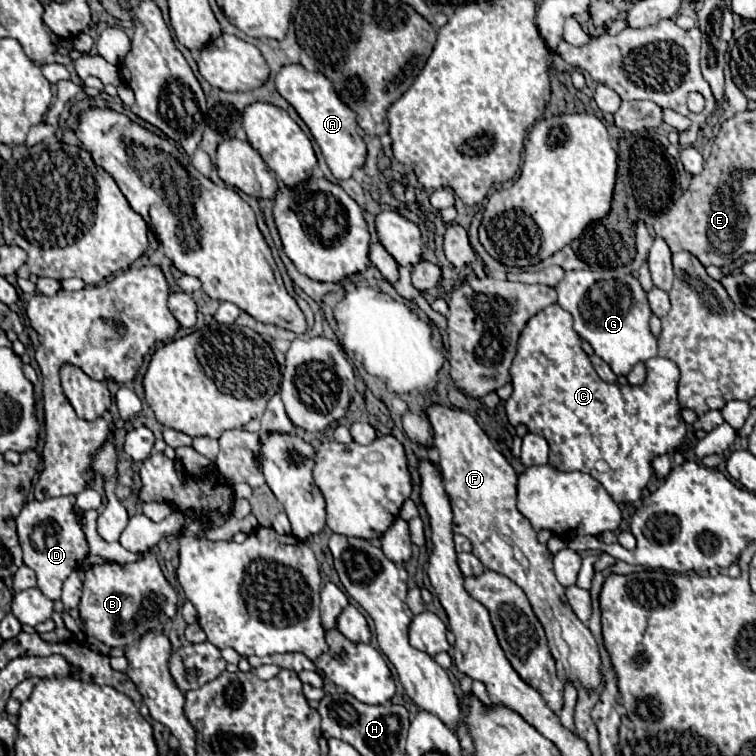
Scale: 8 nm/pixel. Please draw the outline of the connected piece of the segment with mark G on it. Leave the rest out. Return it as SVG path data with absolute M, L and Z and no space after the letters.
M610 268L566 272L556 286L558 304L574 316L574 330L588 340L594 352L610 364L618 376L626 376L636 362L646 362L658 354L656 338L648 328L652 316L646 292L632 274L612 274Z

